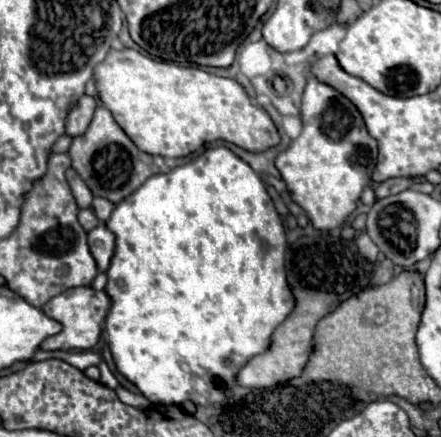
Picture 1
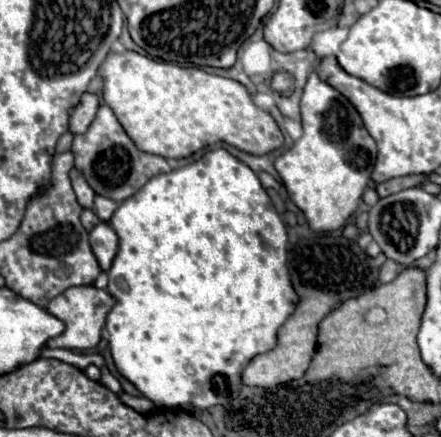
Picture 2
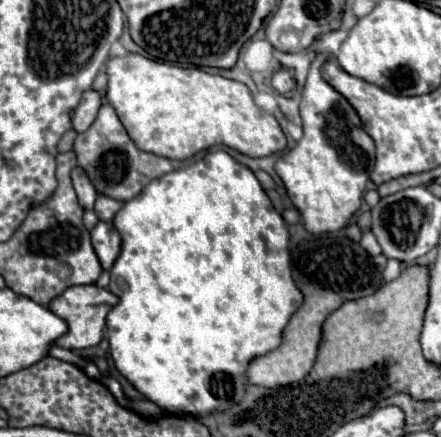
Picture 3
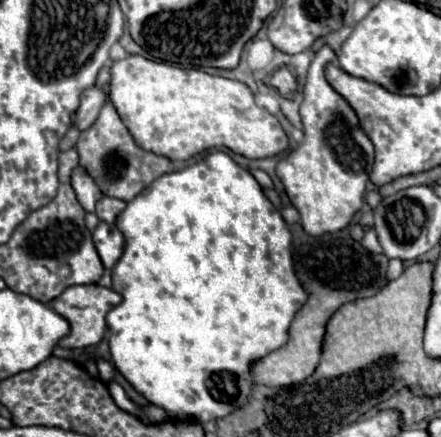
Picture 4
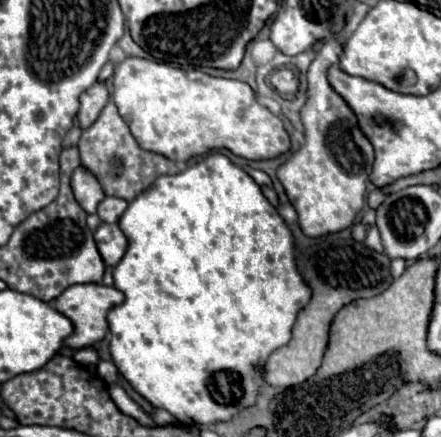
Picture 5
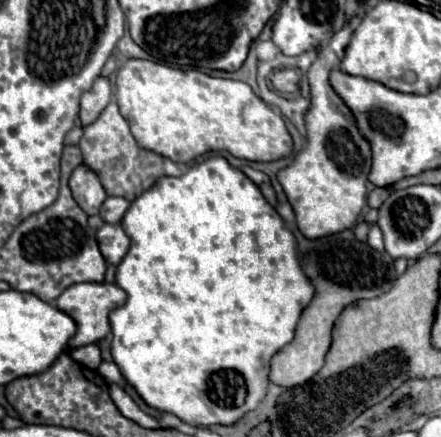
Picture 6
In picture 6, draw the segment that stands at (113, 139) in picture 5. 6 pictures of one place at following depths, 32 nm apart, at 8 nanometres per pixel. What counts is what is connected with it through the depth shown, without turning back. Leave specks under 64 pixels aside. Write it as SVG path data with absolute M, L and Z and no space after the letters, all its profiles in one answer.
M110 102L104 108L104 112L98 116L96 122L92 122L88 128L84 128L84 134L82 134L78 146L82 150L84 164L92 172L96 172L96 176L100 178L108 196L122 196L126 200L134 200L142 192L146 192L160 176L180 176L182 174L178 164L174 164L172 160L168 160L156 152L148 152L136 144L134 136L130 134L128 122L122 118L122 114L114 102Z

